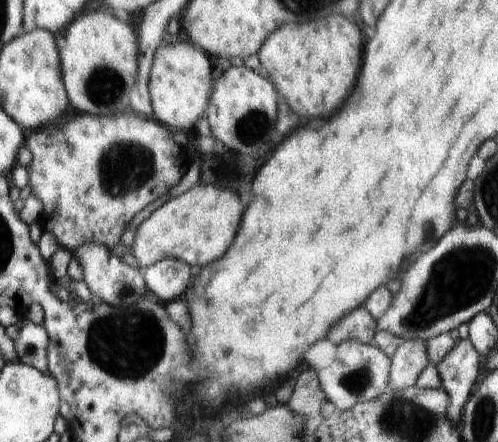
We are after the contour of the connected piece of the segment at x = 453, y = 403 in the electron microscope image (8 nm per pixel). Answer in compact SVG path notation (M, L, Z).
M467 338L456 341L454 348L436 364L442 379L442 389L446 390L450 398L446 416L454 425L459 425L465 404L478 380L481 359Z

